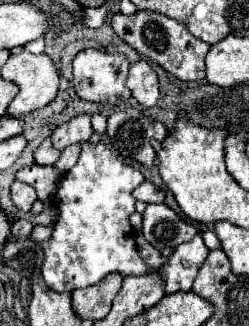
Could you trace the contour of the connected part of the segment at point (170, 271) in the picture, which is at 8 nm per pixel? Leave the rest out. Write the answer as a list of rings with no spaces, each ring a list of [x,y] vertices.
[[[195,236],[191,242],[177,246],[173,256],[169,258],[169,264],[161,268],[165,276],[165,292],[189,292],[197,276],[197,264],[205,260],[207,252],[209,250],[203,244],[201,236]]]

